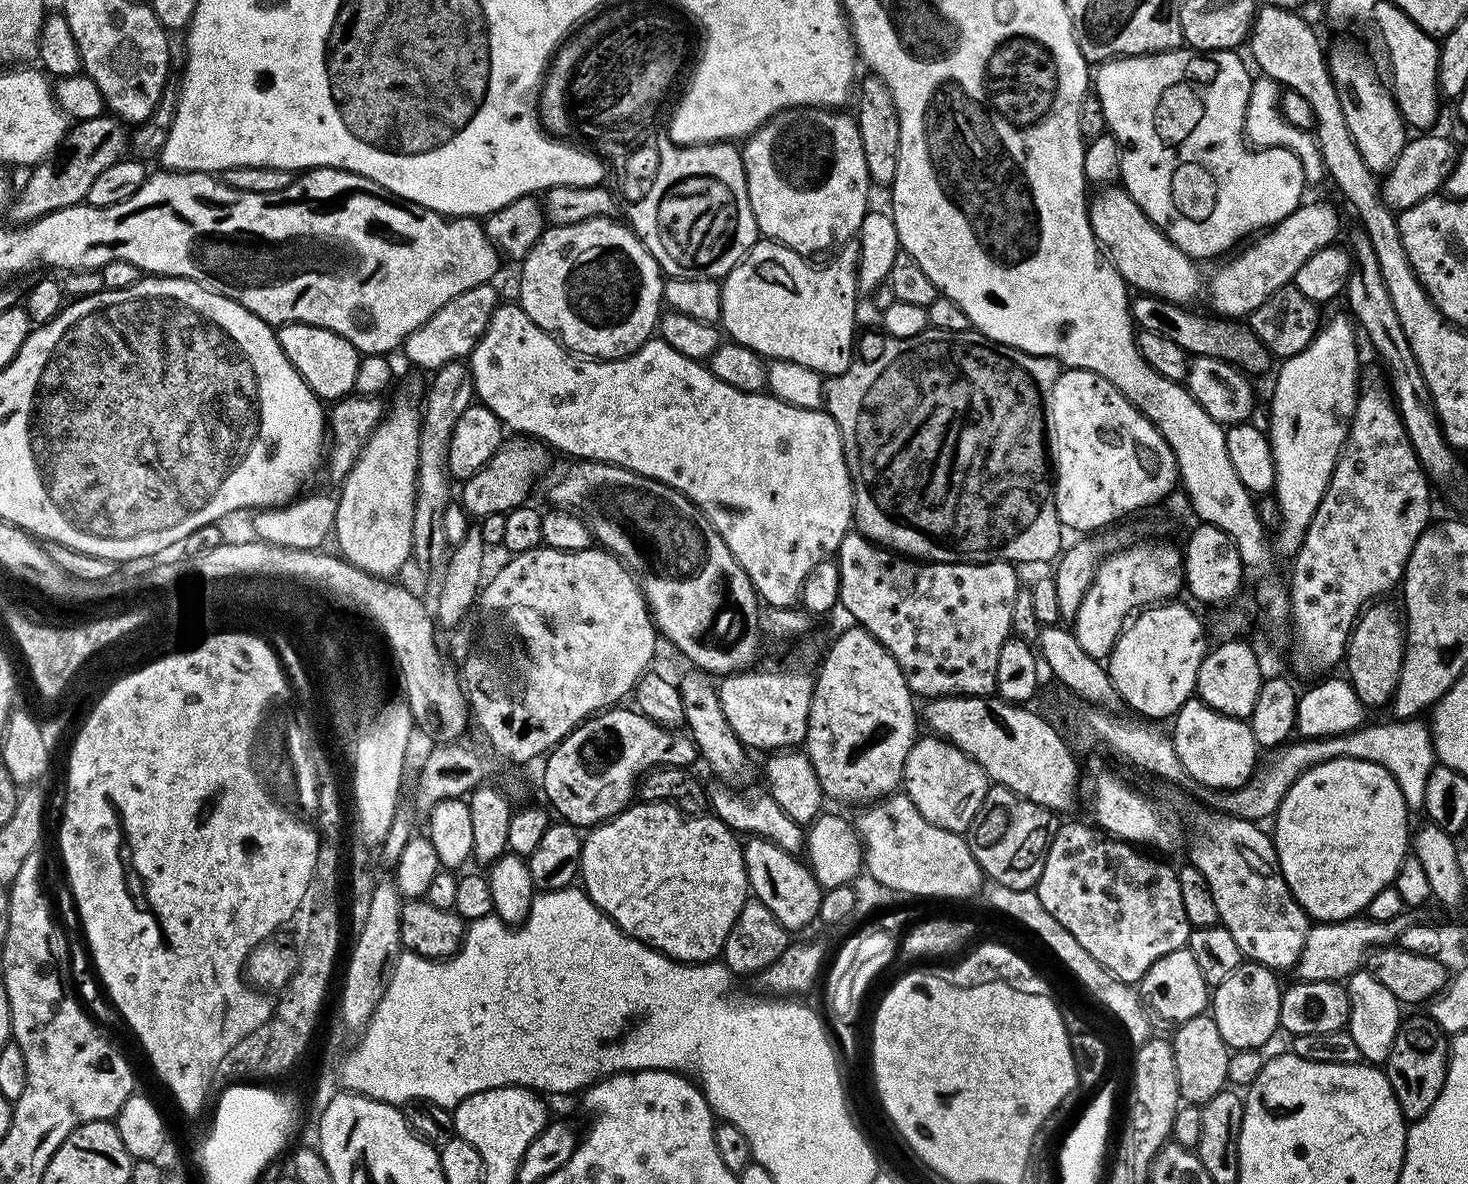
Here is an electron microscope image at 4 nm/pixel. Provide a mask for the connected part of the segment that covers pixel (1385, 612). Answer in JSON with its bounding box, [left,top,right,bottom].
[1346,602,1405,710]

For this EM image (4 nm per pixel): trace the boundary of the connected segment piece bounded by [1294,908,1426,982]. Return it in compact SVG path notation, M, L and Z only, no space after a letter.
M1413 908L1398 914L1398 918L1390 918L1390 922L1378 922L1367 918L1353 918L1335 922L1316 922L1309 927L1306 934L1306 946L1302 946L1300 957L1294 972L1300 980L1335 980L1347 981L1355 972L1361 971L1366 957L1374 948L1392 946L1400 939L1406 926L1425 923L1424 908Z

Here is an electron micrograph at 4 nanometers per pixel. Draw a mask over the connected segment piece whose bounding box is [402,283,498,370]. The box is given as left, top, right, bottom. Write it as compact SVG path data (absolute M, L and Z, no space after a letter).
M491 283L474 286L474 290L466 290L458 294L446 306L442 306L429 320L422 322L418 330L414 330L402 345L402 353L412 364L420 368L435 370L446 366L451 360L464 360L471 357L476 343L482 338L494 310L498 307L496 292Z

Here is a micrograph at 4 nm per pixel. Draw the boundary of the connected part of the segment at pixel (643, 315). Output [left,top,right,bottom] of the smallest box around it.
[518,216,666,360]

